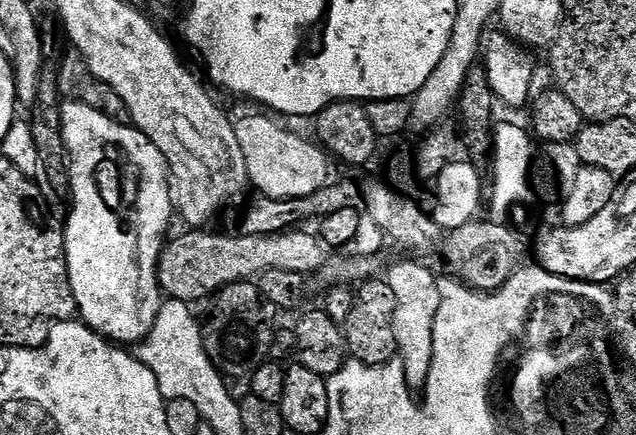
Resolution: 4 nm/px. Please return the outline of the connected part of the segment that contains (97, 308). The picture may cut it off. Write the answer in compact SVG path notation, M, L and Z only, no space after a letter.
M73 100L60 107L62 140L65 142L65 153L67 155L67 169L69 173L69 191L73 196L73 211L68 211L65 224L65 259L67 260L67 272L69 273L69 294L71 295L72 305L79 315L80 321L103 338L109 339L114 344L136 344L142 341L149 334L157 319L157 313L163 301L163 291L157 279L157 265L161 259L162 252L165 251L165 243L170 237L169 225L175 218L175 194L171 189L171 175L169 168L165 164L165 158L147 140L147 136L141 133L136 126L124 124L120 126L116 117L109 117L103 112L95 111L80 100Z

